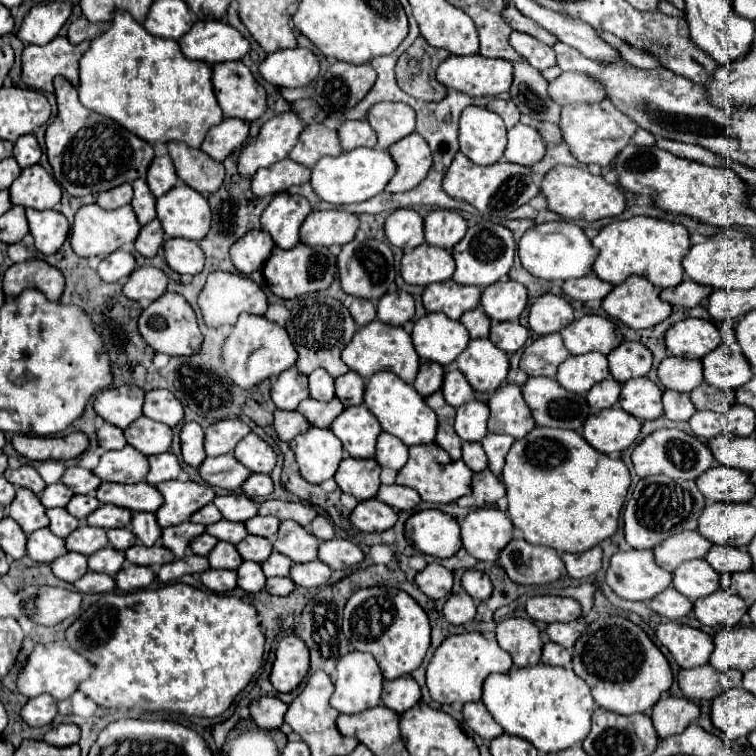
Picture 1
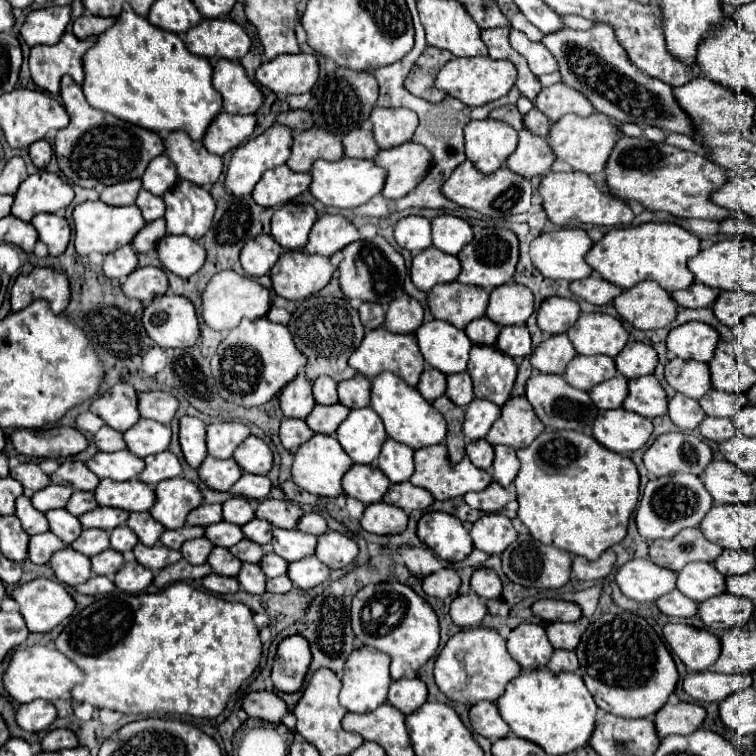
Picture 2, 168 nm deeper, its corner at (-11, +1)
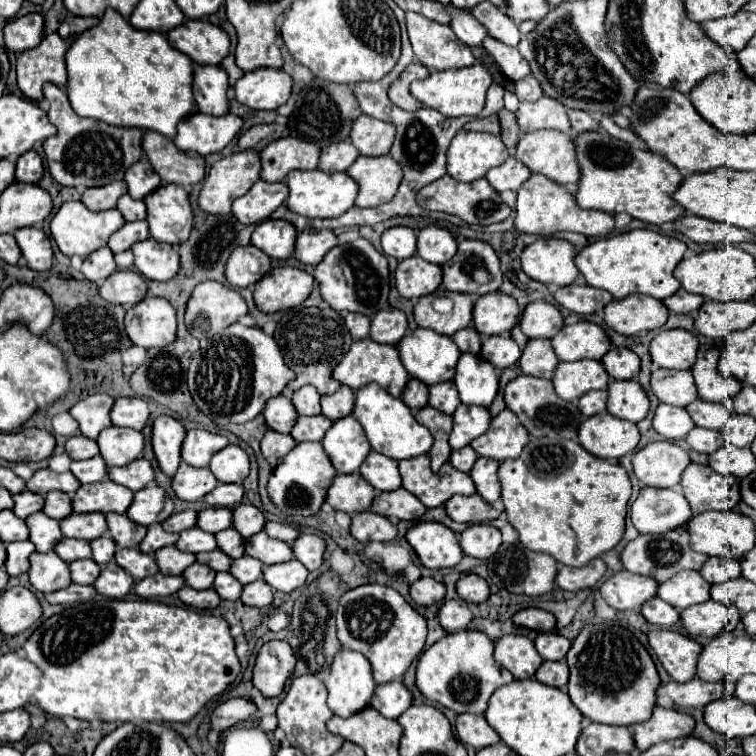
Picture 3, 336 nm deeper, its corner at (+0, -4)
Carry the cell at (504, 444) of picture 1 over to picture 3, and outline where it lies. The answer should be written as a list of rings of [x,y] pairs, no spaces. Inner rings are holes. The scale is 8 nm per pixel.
[[[479,457],[471,469],[471,479],[475,481],[477,493],[493,503],[501,497],[501,483],[499,483],[499,475],[497,475],[499,463],[495,459],[487,459],[487,457]]]

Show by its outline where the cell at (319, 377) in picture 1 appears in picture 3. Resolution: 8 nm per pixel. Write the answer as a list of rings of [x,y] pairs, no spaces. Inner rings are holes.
[[[313,385],[301,387],[291,397],[291,401],[293,401],[299,415],[319,415],[321,413],[319,399],[321,399],[321,395],[319,395],[317,389],[313,389]]]

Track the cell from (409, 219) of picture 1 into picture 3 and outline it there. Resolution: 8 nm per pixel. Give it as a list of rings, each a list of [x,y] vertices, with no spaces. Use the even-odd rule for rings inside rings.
[[[389,227],[381,235],[383,253],[399,261],[415,255],[415,243],[417,243],[417,235],[411,227]]]

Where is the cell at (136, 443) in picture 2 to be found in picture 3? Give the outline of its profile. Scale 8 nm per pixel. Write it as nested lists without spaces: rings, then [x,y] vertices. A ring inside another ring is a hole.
[[[109,427],[97,439],[101,457],[109,467],[113,465],[129,465],[131,461],[139,459],[145,447],[143,433],[137,429],[127,427]]]

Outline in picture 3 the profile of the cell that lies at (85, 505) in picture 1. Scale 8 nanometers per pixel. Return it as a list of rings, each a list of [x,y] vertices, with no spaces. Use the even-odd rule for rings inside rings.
[[[51,491],[47,495],[47,501],[45,501],[45,507],[43,507],[43,513],[61,521],[65,517],[69,517],[73,513],[73,505],[71,505],[71,497],[63,491]]]

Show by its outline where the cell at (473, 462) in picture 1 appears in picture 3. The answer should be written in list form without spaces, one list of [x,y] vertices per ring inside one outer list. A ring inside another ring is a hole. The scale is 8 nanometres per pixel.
[[[469,445],[451,453],[451,463],[455,465],[455,469],[459,469],[463,473],[469,473],[473,469],[475,461],[477,461],[477,453]]]

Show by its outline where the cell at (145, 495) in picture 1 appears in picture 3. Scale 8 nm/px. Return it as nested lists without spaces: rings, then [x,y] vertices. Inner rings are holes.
[[[109,479],[91,485],[81,485],[79,491],[73,495],[75,513],[93,513],[93,511],[127,513],[131,503],[133,493],[127,487],[117,485]]]

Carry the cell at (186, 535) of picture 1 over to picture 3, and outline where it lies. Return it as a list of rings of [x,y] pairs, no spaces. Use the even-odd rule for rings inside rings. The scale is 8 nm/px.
[[[157,523],[157,525],[149,525],[149,527],[147,527],[147,535],[145,535],[145,539],[141,541],[139,549],[141,549],[143,553],[153,555],[153,553],[155,553],[157,549],[161,549],[161,547],[175,545],[177,539],[179,539],[177,533],[167,533],[159,523]]]

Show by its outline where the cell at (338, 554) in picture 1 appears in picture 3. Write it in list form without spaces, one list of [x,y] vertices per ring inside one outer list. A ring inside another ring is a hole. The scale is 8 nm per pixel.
[[[303,533],[297,537],[295,545],[293,545],[295,557],[309,569],[315,571],[323,565],[325,561],[325,551],[327,551],[327,543],[323,537],[313,535],[313,533]]]

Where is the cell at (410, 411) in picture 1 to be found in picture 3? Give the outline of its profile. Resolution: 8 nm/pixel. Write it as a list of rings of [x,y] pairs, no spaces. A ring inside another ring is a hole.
[[[369,383],[355,391],[353,417],[357,417],[357,421],[363,425],[371,449],[387,457],[395,457],[397,461],[429,453],[433,445],[433,435],[429,433],[429,429],[425,429],[415,421],[411,409],[403,403],[403,399],[389,395],[377,383]]]

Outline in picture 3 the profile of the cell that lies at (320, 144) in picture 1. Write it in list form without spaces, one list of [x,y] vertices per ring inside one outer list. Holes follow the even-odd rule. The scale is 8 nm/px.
[[[283,137],[269,143],[261,151],[261,179],[275,183],[283,181],[293,169],[317,169],[321,149],[297,137]]]

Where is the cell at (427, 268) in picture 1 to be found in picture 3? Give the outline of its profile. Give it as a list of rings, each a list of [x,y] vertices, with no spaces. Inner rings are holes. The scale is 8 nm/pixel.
[[[417,255],[399,261],[395,271],[395,287],[399,295],[413,301],[433,293],[441,285],[441,281],[443,281],[441,267],[423,261]]]

